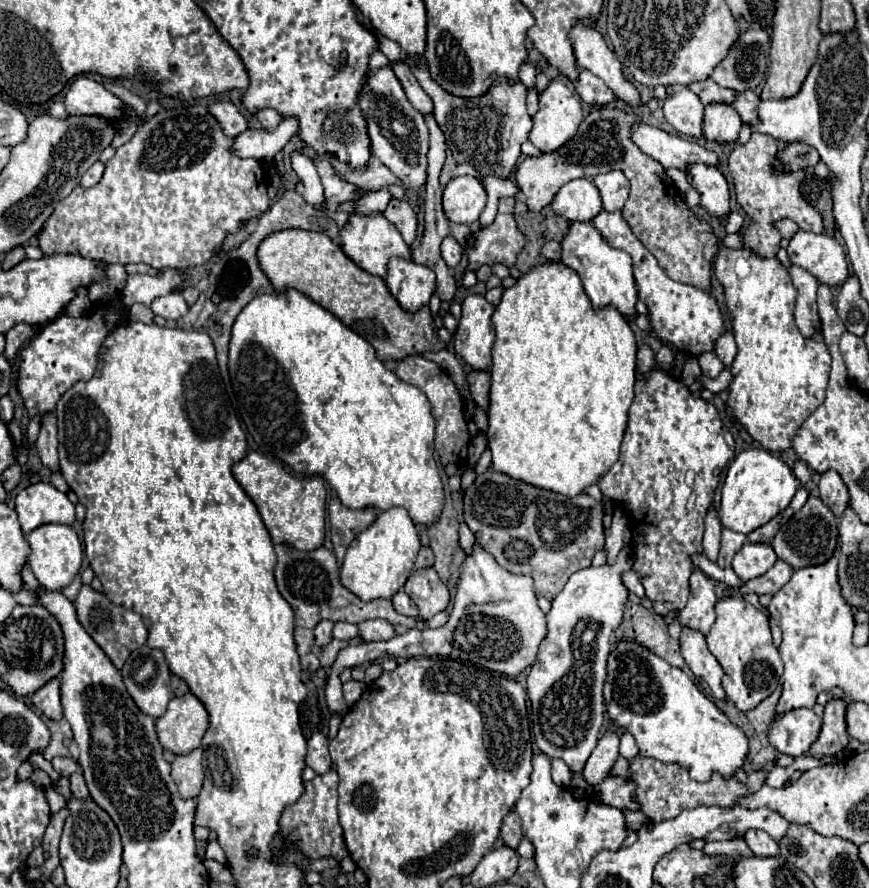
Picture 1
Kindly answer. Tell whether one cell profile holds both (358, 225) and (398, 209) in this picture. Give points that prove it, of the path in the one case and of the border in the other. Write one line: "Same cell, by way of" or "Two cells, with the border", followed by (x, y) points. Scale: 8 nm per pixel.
Two cells, with the border (383, 213), (383, 216), (399, 230), (403, 240), (411, 248)

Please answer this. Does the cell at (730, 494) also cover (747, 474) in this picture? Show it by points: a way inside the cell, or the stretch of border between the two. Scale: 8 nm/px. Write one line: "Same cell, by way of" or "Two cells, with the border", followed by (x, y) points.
Same cell, by way of (738, 484)

